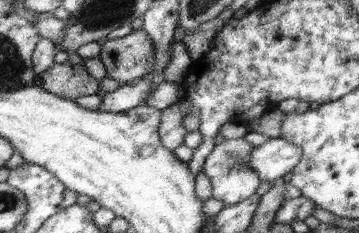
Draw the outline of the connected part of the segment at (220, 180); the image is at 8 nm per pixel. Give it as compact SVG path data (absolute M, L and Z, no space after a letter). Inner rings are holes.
M233 137L225 139L220 144L215 144L213 150L206 156L202 171L211 179L213 186L212 197L221 200L229 206L237 204L246 198L249 198L262 183L259 175L246 165L246 160L250 157L252 148L250 142L245 137Z

